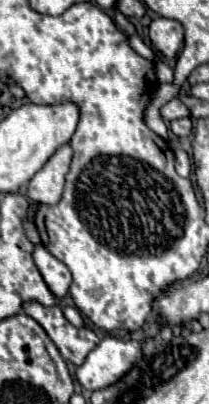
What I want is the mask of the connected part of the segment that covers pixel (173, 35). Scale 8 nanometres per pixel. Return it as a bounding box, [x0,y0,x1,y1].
[149,17,185,59]

